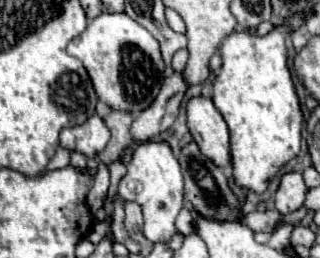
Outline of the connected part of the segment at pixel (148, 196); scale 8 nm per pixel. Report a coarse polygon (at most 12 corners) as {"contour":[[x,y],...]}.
{"contour":[[166,143],[134,149],[118,195],[136,201],[148,241],[170,241],[184,207]]}

